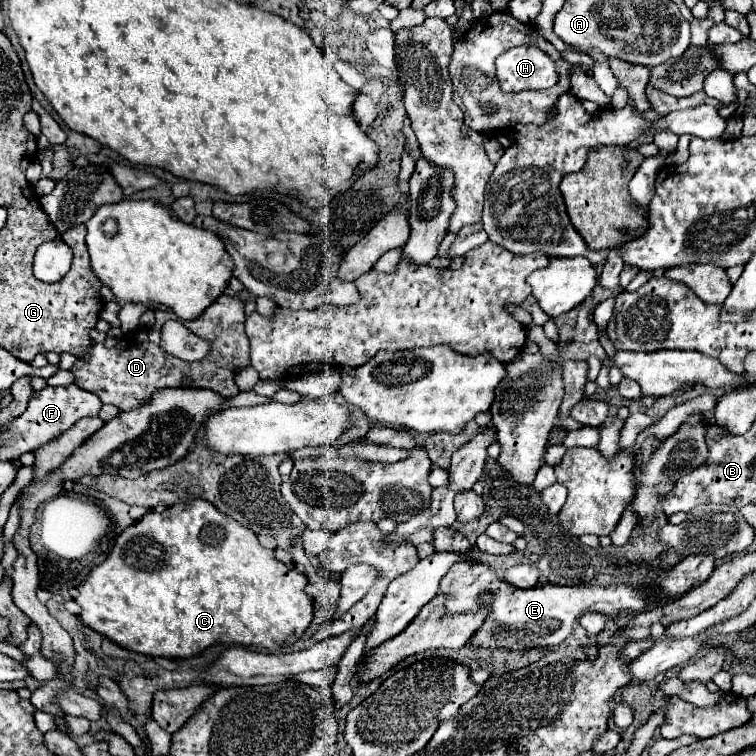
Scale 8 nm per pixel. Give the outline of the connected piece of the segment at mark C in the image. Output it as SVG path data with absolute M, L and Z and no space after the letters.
M194 499L172 505L162 513L150 511L124 529L114 541L106 561L94 567L88 579L78 587L76 603L82 607L82 623L120 647L142 655L184 659L202 653L214 643L254 645L278 651L298 641L314 615L312 601L304 591L306 585L306 575L278 561L274 551L264 549L248 527L232 521L232 517L220 513L212 503Z

